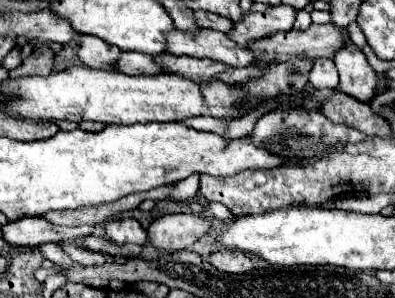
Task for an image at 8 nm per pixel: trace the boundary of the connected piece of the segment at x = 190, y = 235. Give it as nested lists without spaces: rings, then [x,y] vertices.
[[[168,214],[154,220],[148,228],[148,240],[166,250],[180,250],[190,248],[198,238],[202,238],[210,228],[212,220],[200,214]]]

